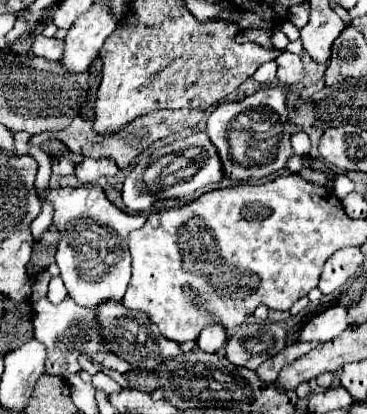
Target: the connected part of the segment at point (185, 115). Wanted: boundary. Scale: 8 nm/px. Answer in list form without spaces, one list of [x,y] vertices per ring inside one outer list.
[[[157,110],[157,112],[151,112],[147,116],[141,116],[141,118],[133,120],[131,124],[127,124],[125,128],[121,128],[121,132],[117,132],[113,136],[99,136],[99,134],[95,134],[93,132],[93,120],[83,120],[81,116],[77,116],[71,122],[71,126],[65,128],[63,132],[43,132],[43,134],[35,134],[31,142],[33,144],[41,144],[47,138],[57,138],[57,140],[61,140],[75,154],[83,154],[83,156],[91,156],[91,158],[111,158],[111,160],[115,160],[117,168],[125,170],[155,140],[167,138],[167,136],[171,136],[175,132],[185,130],[185,128],[193,128],[195,124],[199,124],[203,120],[203,116],[205,114],[201,110]]]

